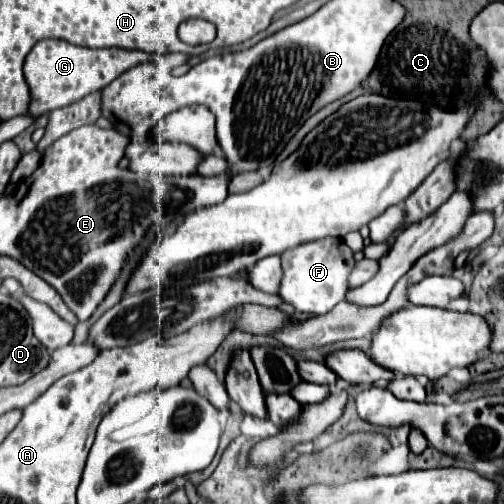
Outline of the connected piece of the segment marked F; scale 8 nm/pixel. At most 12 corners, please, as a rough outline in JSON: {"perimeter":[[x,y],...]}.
{"perimeter":[[342,238],[282,252],[280,296],[322,316],[348,292]]}

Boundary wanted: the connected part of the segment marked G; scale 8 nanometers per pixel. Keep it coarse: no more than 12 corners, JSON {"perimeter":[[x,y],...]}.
{"perimeter":[[42,40],[26,56],[36,88],[102,90],[124,70],[154,62],[171,70],[181,53],[84,48]]}

